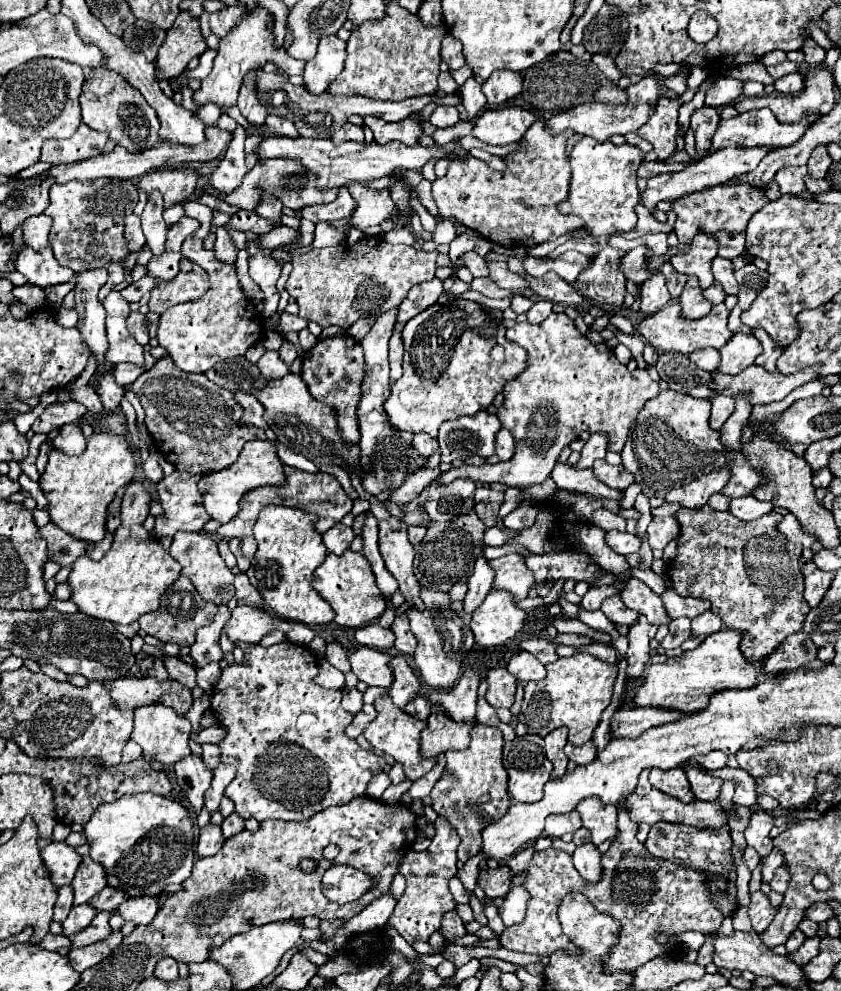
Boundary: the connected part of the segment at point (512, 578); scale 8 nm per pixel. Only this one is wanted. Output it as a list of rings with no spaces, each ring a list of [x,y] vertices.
[[[507,554],[503,558],[489,560],[489,566],[495,570],[493,590],[511,592],[515,602],[527,598],[527,590],[533,586],[535,578],[519,554]]]

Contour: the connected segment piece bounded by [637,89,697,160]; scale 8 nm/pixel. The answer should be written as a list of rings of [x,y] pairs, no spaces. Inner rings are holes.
[[[697,89],[686,90],[677,98],[661,97],[651,118],[643,128],[637,130],[641,138],[653,144],[655,154],[659,160],[665,160],[675,152],[675,134],[677,134],[677,110],[679,106],[689,102],[694,97]]]

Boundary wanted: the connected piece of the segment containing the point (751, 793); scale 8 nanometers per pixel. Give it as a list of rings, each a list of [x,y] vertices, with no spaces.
[[[721,768],[715,772],[715,776],[723,778],[723,780],[733,780],[735,786],[735,796],[733,802],[735,804],[743,804],[743,806],[755,806],[757,804],[757,792],[755,792],[755,780],[749,774],[743,774],[743,768]]]

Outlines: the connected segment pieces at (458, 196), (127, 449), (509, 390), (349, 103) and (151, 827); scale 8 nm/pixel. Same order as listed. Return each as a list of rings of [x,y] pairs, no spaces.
[[[537,120],[523,134],[517,150],[503,156],[503,172],[489,168],[487,162],[473,156],[467,156],[463,164],[459,164],[459,160],[451,160],[447,174],[437,178],[431,188],[439,216],[455,216],[479,236],[507,248],[529,248],[543,242],[553,242],[555,238],[583,226],[583,220],[577,216],[563,216],[555,208],[557,202],[567,198],[571,178],[567,140],[571,136],[573,132],[551,136],[545,120]]]
[[[105,432],[93,434],[87,438],[87,450],[79,456],[67,456],[61,450],[53,450],[47,468],[39,478],[39,486],[47,498],[45,510],[49,512],[51,522],[77,540],[103,540],[107,506],[115,498],[115,492],[133,480],[135,470],[137,458],[133,446],[123,436]]]
[[[553,312],[541,324],[521,322],[507,330],[507,340],[527,350],[527,368],[521,376],[515,376],[515,380],[503,386],[505,402],[497,408],[501,424],[511,431],[517,442],[515,454],[507,462],[451,468],[435,478],[437,484],[449,484],[455,478],[471,478],[481,484],[499,482],[509,488],[541,484],[551,474],[561,450],[581,432],[609,434],[609,450],[619,452],[643,404],[661,390],[645,368],[629,372],[627,366],[615,358],[611,348],[591,344],[587,336],[581,336],[567,314]]]
[[[259,72],[257,94],[259,94],[261,104],[267,106],[269,110],[271,110],[271,92],[275,92],[275,90],[285,92],[285,96],[287,96],[287,104],[281,106],[281,116],[289,118],[297,126],[299,136],[311,136],[311,138],[331,138],[335,134],[335,130],[341,128],[351,114],[359,114],[359,116],[371,114],[371,116],[383,118],[387,122],[399,122],[405,116],[409,116],[411,112],[423,110],[423,106],[429,104],[431,100],[435,100],[441,106],[457,106],[461,102],[461,96],[455,96],[455,94],[449,94],[445,98],[421,96],[421,98],[409,98],[409,100],[403,100],[403,102],[381,102],[381,100],[371,100],[371,98],[365,98],[365,96],[333,96],[329,92],[313,96],[313,94],[307,94],[303,86],[291,86],[289,80],[285,76],[281,76],[281,74]]]
[[[127,794],[111,804],[99,806],[89,824],[83,828],[87,844],[91,846],[91,858],[99,862],[107,872],[107,882],[127,896],[157,896],[165,886],[173,882],[185,882],[191,876],[195,862],[195,838],[193,838],[193,820],[189,812],[175,800],[157,794]]]

